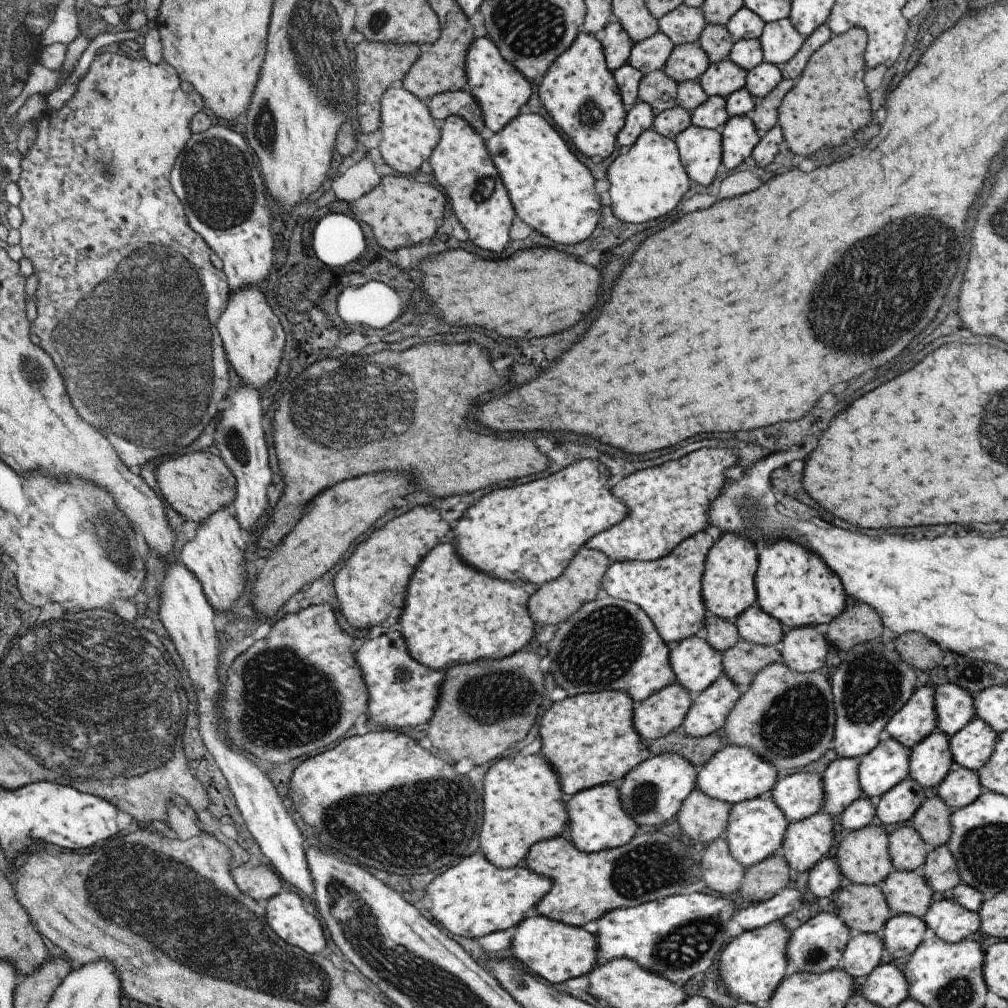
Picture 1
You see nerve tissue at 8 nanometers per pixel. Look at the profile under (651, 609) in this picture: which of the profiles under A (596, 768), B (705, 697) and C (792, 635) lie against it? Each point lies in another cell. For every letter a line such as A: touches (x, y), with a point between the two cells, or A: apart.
A: apart
B: apart
C: apart

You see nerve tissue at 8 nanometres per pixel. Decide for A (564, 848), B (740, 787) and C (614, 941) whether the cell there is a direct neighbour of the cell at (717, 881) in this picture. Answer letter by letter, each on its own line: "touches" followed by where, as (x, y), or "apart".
A: touches (699, 872)
B: apart
C: touches (718, 894)

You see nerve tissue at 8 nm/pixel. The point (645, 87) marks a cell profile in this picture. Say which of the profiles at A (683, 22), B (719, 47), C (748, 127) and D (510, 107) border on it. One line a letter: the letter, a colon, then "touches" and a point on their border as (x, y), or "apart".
A: apart
B: apart
C: apart
D: apart

